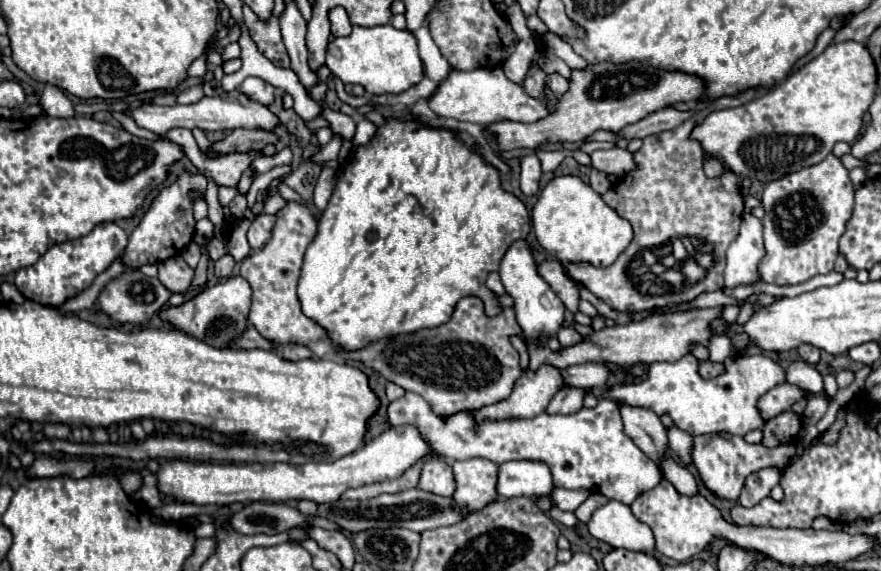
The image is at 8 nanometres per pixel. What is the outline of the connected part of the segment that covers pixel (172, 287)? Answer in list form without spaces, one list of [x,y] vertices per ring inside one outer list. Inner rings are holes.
[[[174,255],[158,263],[158,279],[172,293],[186,291],[192,283],[192,277],[194,277],[194,269],[190,269],[180,255]]]

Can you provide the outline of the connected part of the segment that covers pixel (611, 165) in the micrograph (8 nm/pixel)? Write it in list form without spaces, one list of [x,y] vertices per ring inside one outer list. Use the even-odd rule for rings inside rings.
[[[612,147],[608,151],[594,151],[590,157],[592,157],[594,169],[604,173],[614,173],[618,177],[624,177],[626,173],[636,169],[634,155],[620,147]]]

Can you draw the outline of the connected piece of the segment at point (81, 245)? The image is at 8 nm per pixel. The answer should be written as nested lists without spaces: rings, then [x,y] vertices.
[[[100,223],[84,237],[60,245],[52,245],[44,253],[44,257],[40,257],[34,265],[22,267],[16,273],[14,285],[20,289],[20,293],[26,299],[46,307],[58,307],[66,299],[76,297],[78,293],[88,289],[96,279],[96,275],[106,271],[110,263],[124,251],[126,243],[128,243],[128,235],[116,223]]]

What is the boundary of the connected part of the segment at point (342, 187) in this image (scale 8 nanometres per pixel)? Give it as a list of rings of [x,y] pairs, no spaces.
[[[386,119],[386,125],[382,125],[376,133],[376,139],[372,139],[368,145],[358,147],[354,153],[354,161],[348,163],[340,173],[338,173],[338,183],[336,189],[328,201],[328,207],[324,209],[320,221],[318,221],[318,231],[314,241],[308,245],[304,263],[302,263],[302,273],[298,279],[298,299],[302,305],[302,313],[318,323],[330,337],[330,341],[344,349],[344,351],[358,351],[364,349],[366,345],[380,341],[384,337],[396,337],[400,333],[414,333],[420,329],[432,329],[440,327],[450,321],[456,303],[462,297],[480,297],[486,305],[486,313],[490,317],[500,313],[500,307],[496,303],[496,295],[484,285],[486,277],[490,271],[498,271],[500,261],[508,247],[524,239],[530,231],[530,215],[524,207],[524,203],[514,197],[512,193],[506,193],[500,187],[500,177],[498,171],[490,165],[482,163],[482,157],[468,149],[464,143],[460,143],[450,129],[426,129],[424,125],[416,121],[400,121],[400,119]]]

